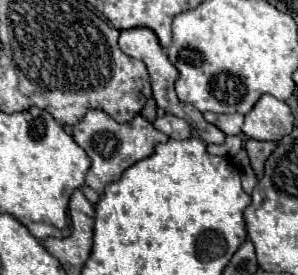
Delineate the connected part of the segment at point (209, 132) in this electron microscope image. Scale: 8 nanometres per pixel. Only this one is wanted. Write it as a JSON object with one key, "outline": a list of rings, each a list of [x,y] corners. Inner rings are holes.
{"outline":[[[148,28],[122,30],[118,44],[120,44],[120,50],[122,50],[124,54],[128,54],[128,56],[132,56],[132,58],[140,58],[140,60],[146,64],[146,68],[148,68],[148,72],[150,72],[150,80],[152,80],[152,84],[154,84],[154,100],[156,100],[156,106],[164,108],[166,112],[170,112],[170,114],[174,114],[174,116],[178,116],[178,118],[184,118],[184,120],[202,136],[204,142],[208,142],[208,144],[222,144],[222,142],[224,142],[226,134],[224,134],[220,128],[216,128],[214,124],[206,122],[204,116],[202,116],[202,112],[198,112],[192,104],[182,104],[182,102],[176,98],[174,80],[178,78],[178,70],[170,64],[166,52],[164,52],[162,46],[158,44],[158,38],[156,38],[156,34],[154,34],[152,30],[148,30]]]}

